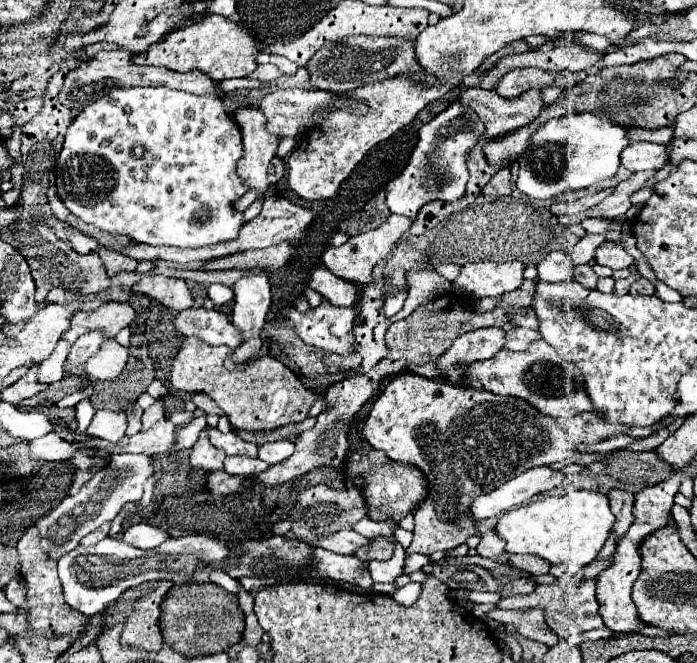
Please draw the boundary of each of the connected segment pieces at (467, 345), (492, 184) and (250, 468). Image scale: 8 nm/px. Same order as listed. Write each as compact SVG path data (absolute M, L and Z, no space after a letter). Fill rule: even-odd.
M482 328L458 336L450 350L438 358L440 362L438 370L442 372L442 378L446 378L452 384L464 384L482 390L478 380L462 380L462 374L458 374L454 362L464 360L466 364L470 364L470 360L492 358L502 348L502 336L504 336L502 328Z
M508 166L500 168L490 178L490 182L482 188L482 194L488 194L488 196L508 196L512 192L512 188L510 188L510 176L512 176L512 172L510 172Z
M228 456L224 460L224 470L230 474L258 474L264 472L268 466L266 462L258 458L248 458L248 456Z

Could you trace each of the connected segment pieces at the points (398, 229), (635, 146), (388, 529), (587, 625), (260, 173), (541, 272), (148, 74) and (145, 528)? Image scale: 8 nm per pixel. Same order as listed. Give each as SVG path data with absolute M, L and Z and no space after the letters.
M392 214L382 226L378 226L376 230L368 230L364 234L358 234L358 236L352 236L346 244L338 246L338 248L328 248L324 254L322 254L322 262L326 264L326 268L338 276L340 280L346 280L346 282L352 282L352 284L360 284L360 286L368 286L372 284L372 270L378 262L382 262L394 248L394 244L400 240L400 236L410 228L410 220L404 218L404 216L396 216Z
M632 142L622 152L622 166L638 172L638 170L660 170L668 162L670 150L668 146L652 144L652 142Z
M366 516L356 523L353 529L368 539L375 538L376 536L393 538L393 527L395 525L396 523L392 521L374 522Z
M612 556L606 560L594 560L590 566L584 566L580 574L576 574L572 578L572 582L568 582L566 586L556 586L552 588L554 592L548 592L548 598L544 596L544 586L536 586L534 592L530 594L518 594L518 596L508 596L500 600L500 608L504 610L512 610L512 608L530 608L530 606L540 606L546 612L546 624L550 626L550 630L554 630L560 638L568 638L568 636L578 636L584 634L588 630L600 628L604 626L602 618L598 616L598 602L594 596L596 590L596 578L600 576L600 572L604 572L606 568L610 568L612 564Z
M240 106L234 110L234 118L242 130L244 156L238 162L238 174L248 188L254 188L264 198L268 190L266 170L278 148L278 136L266 130L266 116L254 106Z
M562 250L550 252L538 264L538 280L542 282L562 282L562 280L568 280L572 272L574 272L574 264L570 260L570 254Z
M116 48L110 52L98 52L94 58L78 64L76 68L72 68L64 80L62 90L58 92L58 100L60 104L64 104L68 110L72 112L80 112L84 110L88 104L92 104L94 100L98 100L98 96L108 94L114 88L126 88L126 86L166 86L172 90L186 90L190 94L214 94L218 90L218 86L204 74L204 72L172 72L168 68L156 68L156 66L138 66L138 64L130 64L130 50L124 48Z
M134 524L122 534L122 540L126 544L136 546L136 548L144 548L144 550L156 548L168 538L170 538L170 534L166 530L162 530L158 526L150 526L150 524Z

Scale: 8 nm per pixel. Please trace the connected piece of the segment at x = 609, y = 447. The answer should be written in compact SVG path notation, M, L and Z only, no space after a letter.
M614 436L614 438L608 438L608 440L596 442L596 444L580 444L578 450L580 452L614 452L614 450L626 448L632 442L634 440L630 436Z

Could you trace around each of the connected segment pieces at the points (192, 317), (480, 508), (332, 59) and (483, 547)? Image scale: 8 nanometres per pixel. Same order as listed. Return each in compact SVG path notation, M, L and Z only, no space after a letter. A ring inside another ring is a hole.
M188 308L176 314L174 326L184 336L198 336L206 340L206 344L220 346L226 344L232 350L242 344L240 330L228 320L226 314L218 310L204 310L204 308Z
M550 466L526 470L524 474L508 480L504 486L496 488L494 492L478 496L478 500L474 500L472 504L472 516L474 520L484 520L508 512L512 508L518 508L536 494L550 492L552 488L560 486L564 478L566 476L560 470L554 470Z
M350 36L340 42L328 42L312 56L306 68L312 88L326 92L350 92L362 84L394 78L404 72L418 76L420 70L414 58L414 42L398 36Z
M494 530L482 534L482 542L478 544L476 552L482 558L490 558L490 560L498 560L504 554L504 544L502 540L498 540L498 536L494 536Z

